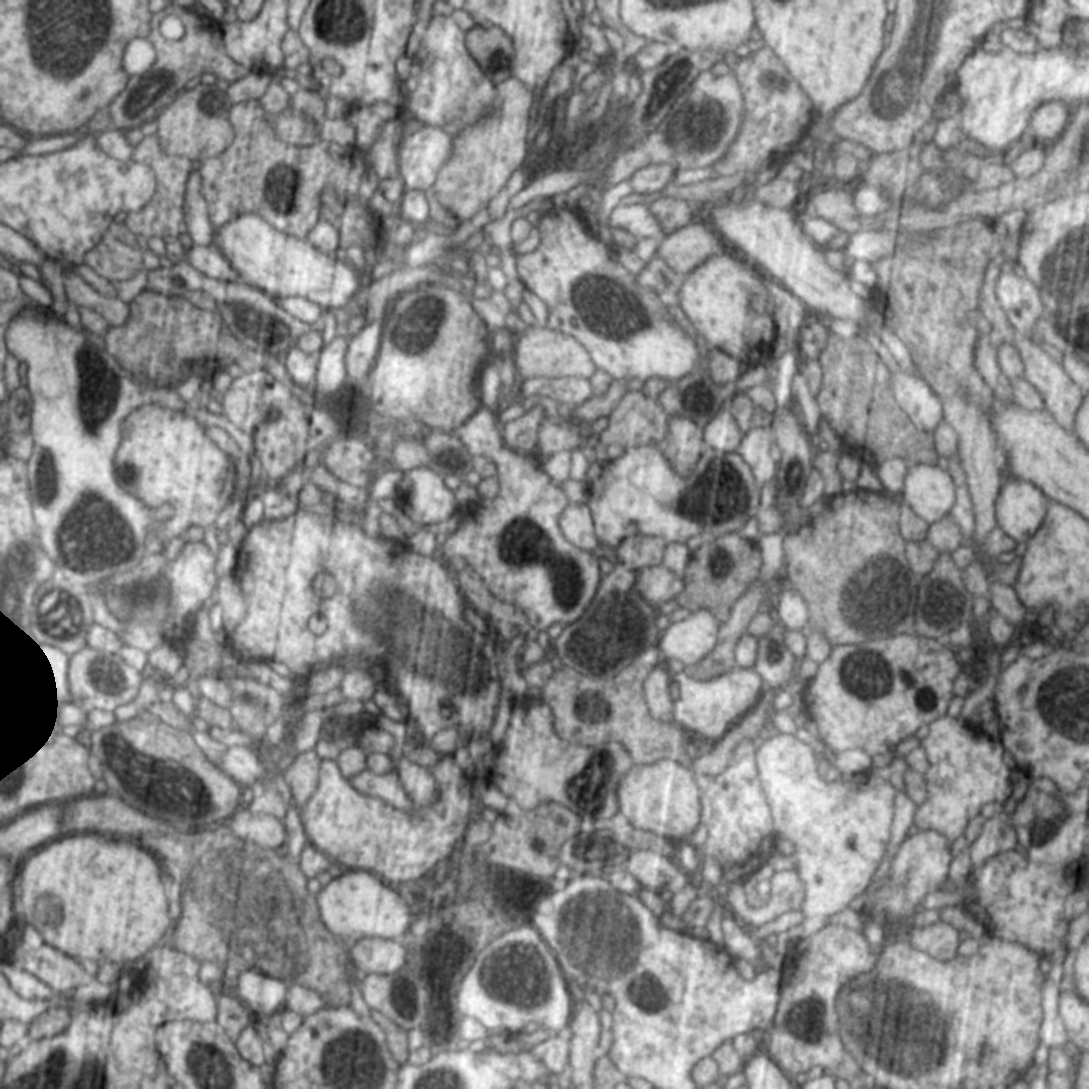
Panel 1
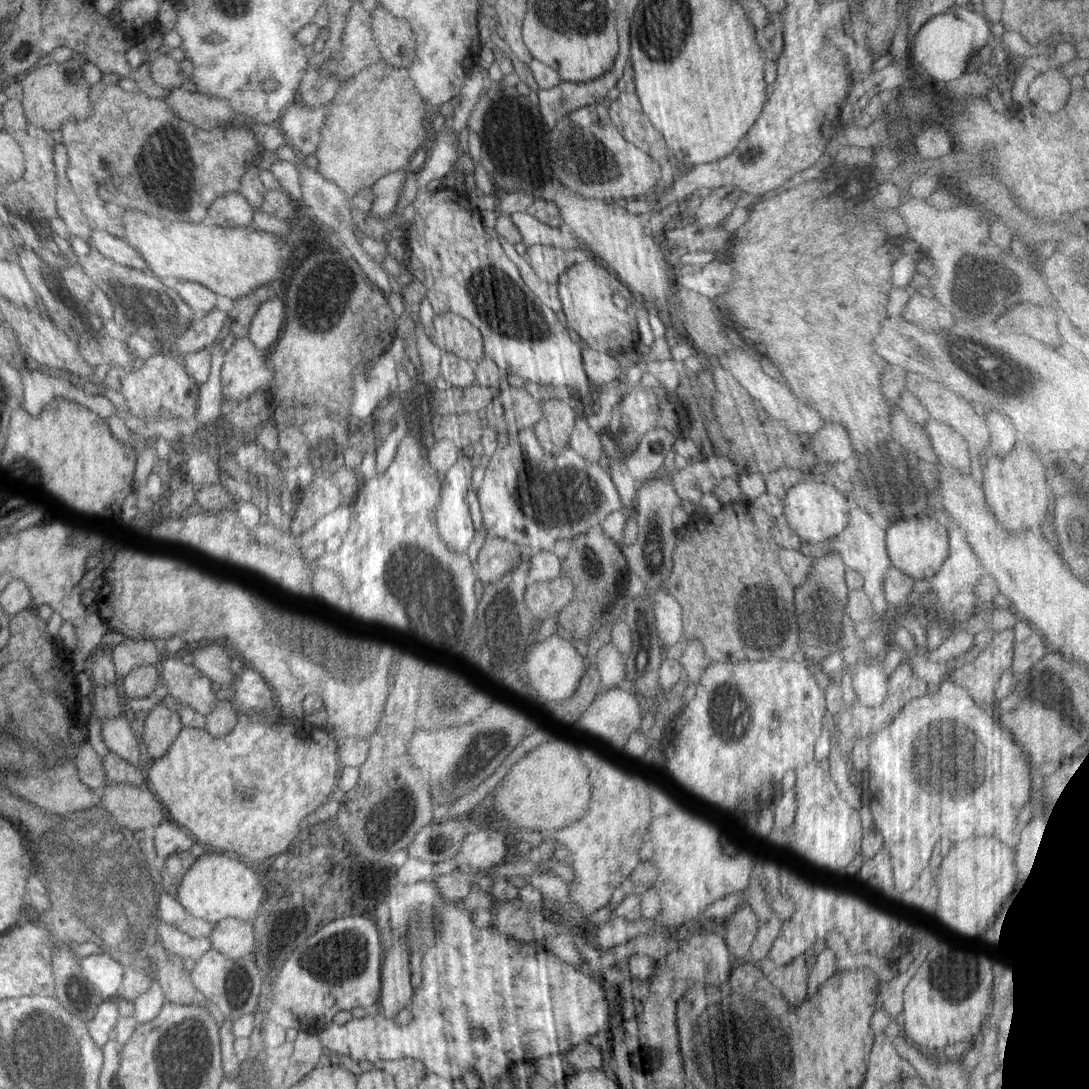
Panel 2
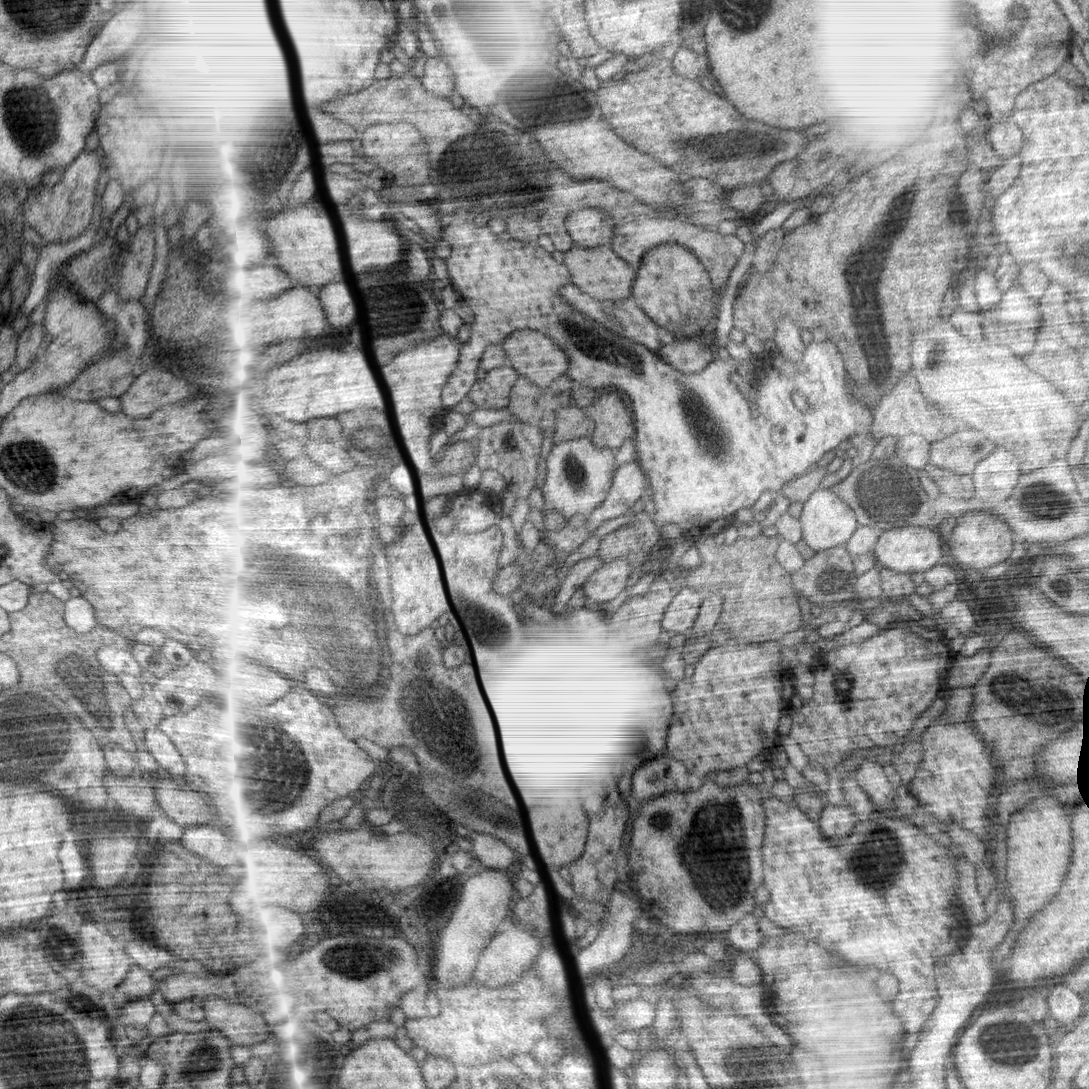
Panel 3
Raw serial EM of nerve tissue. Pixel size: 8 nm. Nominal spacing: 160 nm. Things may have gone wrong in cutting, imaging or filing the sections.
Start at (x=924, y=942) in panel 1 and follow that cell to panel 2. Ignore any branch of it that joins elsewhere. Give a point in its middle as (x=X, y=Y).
(x=794, y=980)

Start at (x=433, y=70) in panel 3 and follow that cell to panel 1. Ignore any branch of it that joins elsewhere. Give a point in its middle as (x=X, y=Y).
(x=492, y=47)

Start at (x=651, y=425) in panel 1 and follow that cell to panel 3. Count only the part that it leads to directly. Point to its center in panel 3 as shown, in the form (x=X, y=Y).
(x=571, y=424)

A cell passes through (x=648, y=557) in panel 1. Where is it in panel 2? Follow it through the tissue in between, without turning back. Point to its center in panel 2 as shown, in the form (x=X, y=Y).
(x=495, y=559)

